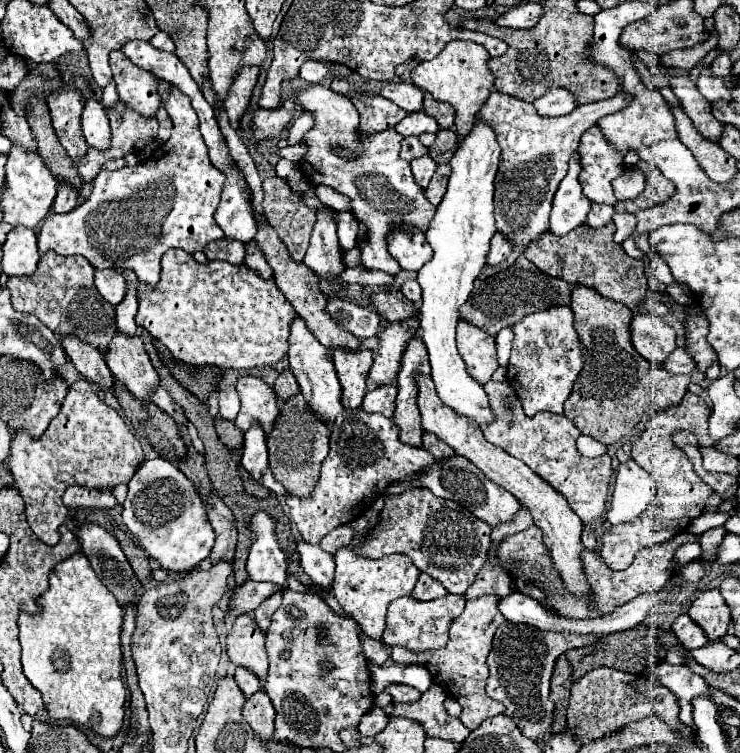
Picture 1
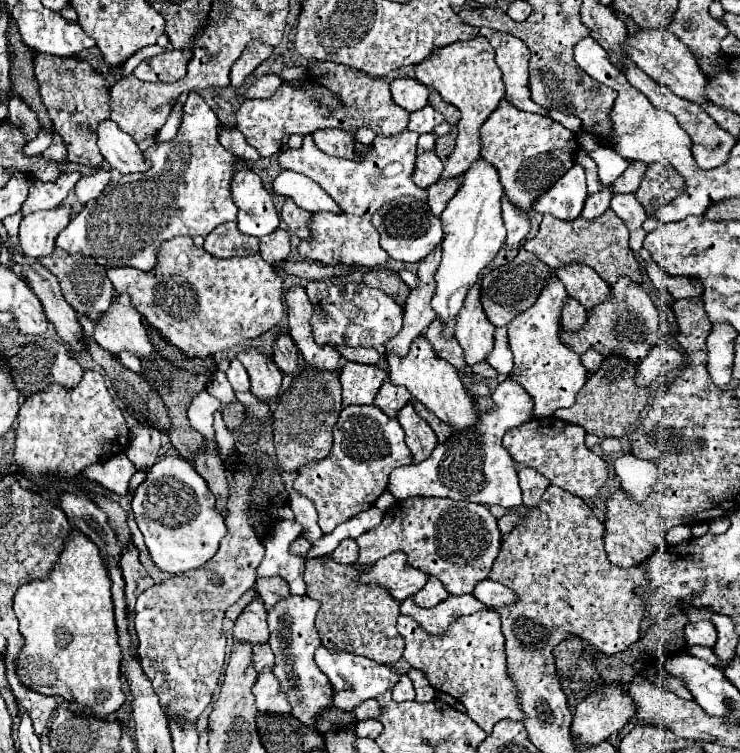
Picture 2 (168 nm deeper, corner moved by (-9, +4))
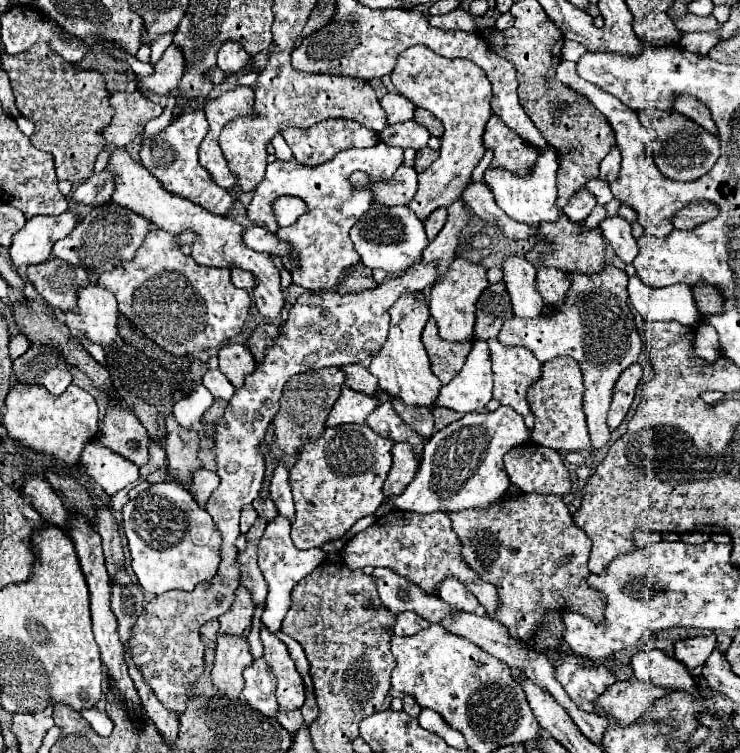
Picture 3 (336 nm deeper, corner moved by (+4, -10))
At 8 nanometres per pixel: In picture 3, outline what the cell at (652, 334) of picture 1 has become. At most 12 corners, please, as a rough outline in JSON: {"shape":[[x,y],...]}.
{"shape":[[617,266],[569,272],[561,308],[505,320],[499,342],[581,364],[593,450],[613,386],[643,348]]}

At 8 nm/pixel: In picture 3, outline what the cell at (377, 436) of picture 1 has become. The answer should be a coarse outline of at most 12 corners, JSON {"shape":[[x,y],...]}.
{"shape":[[325,428],[291,468],[299,550],[383,502],[389,438]]}

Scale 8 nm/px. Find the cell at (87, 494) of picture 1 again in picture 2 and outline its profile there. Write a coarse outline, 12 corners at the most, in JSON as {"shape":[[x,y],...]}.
{"shape":[[118,454],[82,474],[118,496],[128,494],[136,466]]}

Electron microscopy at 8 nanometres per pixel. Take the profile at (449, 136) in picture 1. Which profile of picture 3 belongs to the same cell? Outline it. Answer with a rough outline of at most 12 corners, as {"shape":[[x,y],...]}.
{"shape":[[425,146],[415,154],[417,172],[427,170],[437,158],[439,150]]}

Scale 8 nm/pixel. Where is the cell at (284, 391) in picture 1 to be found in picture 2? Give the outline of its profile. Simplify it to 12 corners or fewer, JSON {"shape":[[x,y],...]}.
{"shape":[[288,334],[278,336],[272,360],[280,372],[298,372],[298,348]]}

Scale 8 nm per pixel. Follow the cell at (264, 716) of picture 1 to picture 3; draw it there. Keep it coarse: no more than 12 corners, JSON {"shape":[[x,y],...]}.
{"shape":[[263,658],[243,672],[243,698],[275,718],[273,672]]}

